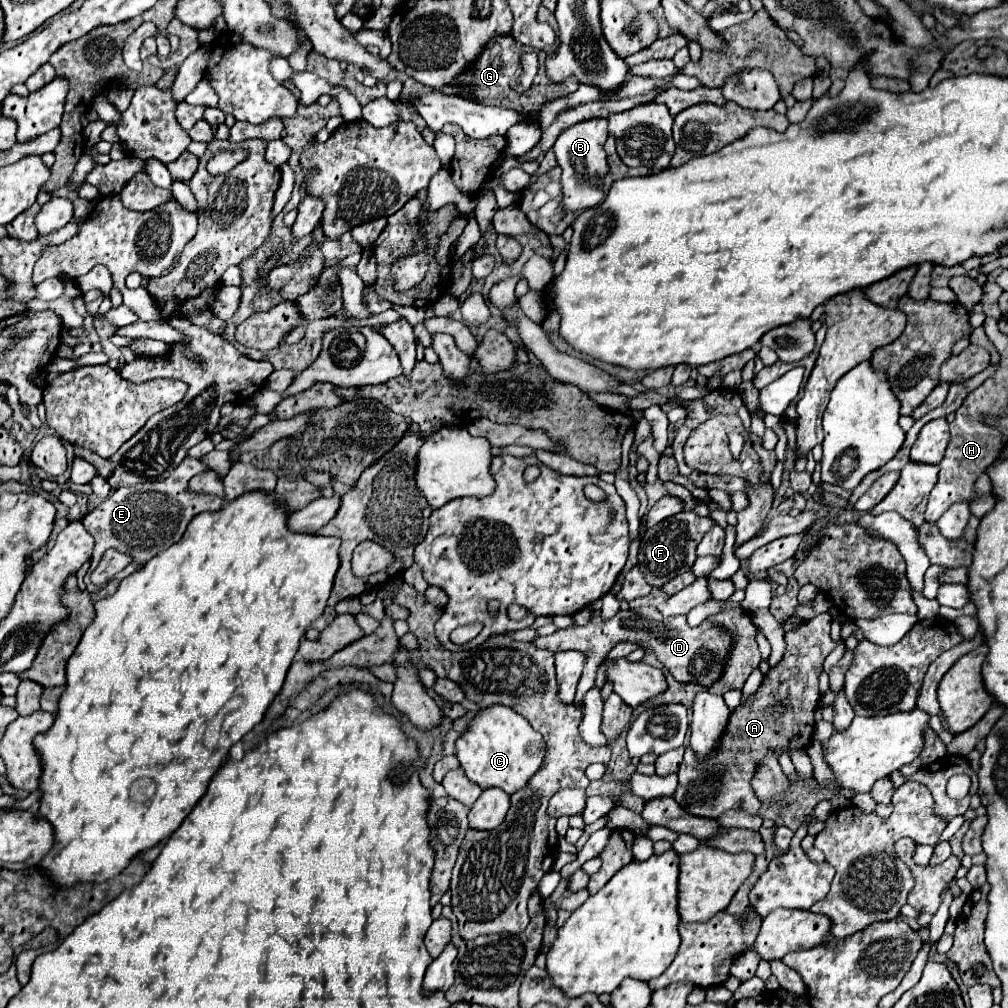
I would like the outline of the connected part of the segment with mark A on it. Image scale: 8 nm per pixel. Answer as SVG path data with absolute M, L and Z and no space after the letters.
M818 614L812 620L806 620L798 628L786 632L784 640L786 652L780 664L770 668L758 690L730 712L728 724L716 744L714 756L706 756L700 760L696 752L686 746L684 762L678 770L680 782L674 792L676 802L686 812L706 818L718 818L728 810L758 814L762 802L756 798L750 782L768 752L774 752L774 756L778 758L782 752L792 754L796 750L806 750L812 742L814 710L820 700L818 676L822 672L822 662L838 644L844 644L844 640L834 642L830 638L828 614Z

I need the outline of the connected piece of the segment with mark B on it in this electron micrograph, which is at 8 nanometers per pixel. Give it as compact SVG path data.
M590 118L584 122L578 122L558 136L556 144L552 146L558 164L562 168L562 206L566 212L578 212L588 210L596 206L604 198L602 180L608 174L608 162L604 152L604 142L608 138L608 122L606 118Z

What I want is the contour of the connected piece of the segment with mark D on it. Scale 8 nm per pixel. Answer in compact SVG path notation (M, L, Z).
M644 606L638 610L618 610L618 614L602 622L600 616L592 618L586 626L572 626L566 630L556 630L550 636L538 636L532 640L536 648L546 648L552 652L558 650L580 650L586 654L586 662L579 680L574 702L583 703L585 694L595 686L598 666L607 657L611 649L621 641L638 642L644 648L650 648L656 658L664 664L664 668L678 680L678 682L696 682L700 686L710 686L714 680L720 678L724 660L728 654L728 632L716 628L710 622L702 622L696 628L686 624L686 616L660 616L656 608Z

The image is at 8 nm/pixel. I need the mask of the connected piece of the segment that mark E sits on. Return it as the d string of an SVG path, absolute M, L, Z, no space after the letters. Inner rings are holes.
M186 458L180 462L180 466L174 470L172 476L168 476L162 482L142 482L136 486L126 486L114 490L96 510L84 516L82 524L92 532L96 540L96 548L90 560L90 569L95 569L102 558L102 554L108 548L118 548L122 552L128 552L134 562L119 572L115 578L122 581L126 576L134 572L140 564L146 564L156 554L164 552L172 544L176 544L190 520L204 512L204 510L218 510L222 506L222 498L218 496L204 496L204 494L190 494L186 490L188 480L200 472L204 472L206 466L200 460Z

